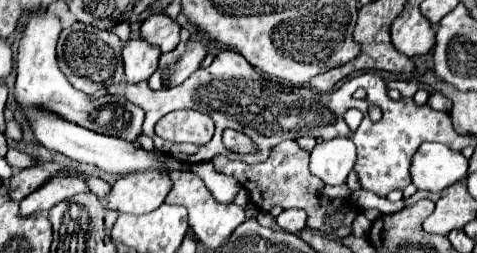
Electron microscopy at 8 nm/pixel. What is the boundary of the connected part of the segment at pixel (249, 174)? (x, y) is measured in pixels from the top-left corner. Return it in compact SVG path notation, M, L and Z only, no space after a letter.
M282 141L278 143L268 161L264 163L256 163L256 165L248 165L248 163L242 163L242 161L230 161L228 157L214 157L214 167L220 171L220 173L226 173L226 175L232 175L238 179L238 183L250 193L250 199L252 203L260 209L260 211L266 211L270 213L272 207L280 205L284 209L290 209L290 207L296 207L296 209L302 209L308 213L308 227L312 229L320 229L320 231L326 231L326 233L332 233L336 237L346 237L350 233L348 229L348 223L352 221L354 217L354 211L352 211L352 203L346 201L346 209L348 209L348 219L346 219L346 225L340 227L338 231L330 231L326 225L324 225L324 219L328 215L332 215L340 205L336 205L338 201L332 201L328 199L326 195L322 195L322 187L324 187L324 181L320 181L318 177L314 177L308 169L308 151L300 149L296 141Z

